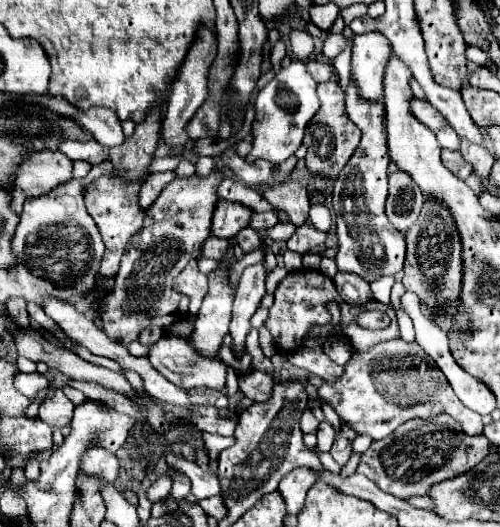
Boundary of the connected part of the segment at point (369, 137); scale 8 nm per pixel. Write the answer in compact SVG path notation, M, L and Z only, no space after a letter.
M350 82L346 90L346 112L348 118L360 128L362 140L354 150L350 162L342 168L342 174L334 182L332 190L332 210L340 242L336 264L344 272L352 272L368 280L376 280L380 276L394 276L404 266L406 244L404 236L388 222L384 214L390 166L384 128L384 106L382 102L368 102L360 98L356 86Z

